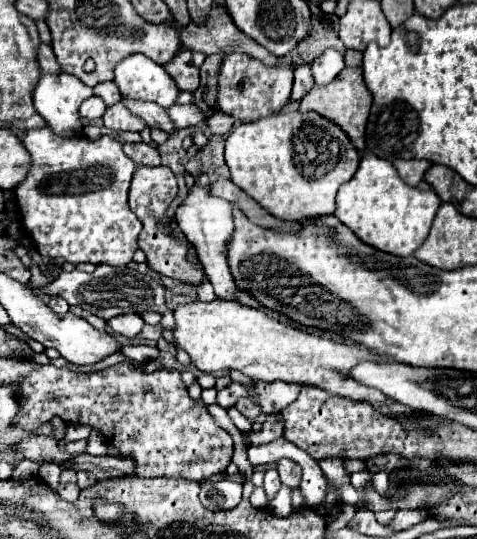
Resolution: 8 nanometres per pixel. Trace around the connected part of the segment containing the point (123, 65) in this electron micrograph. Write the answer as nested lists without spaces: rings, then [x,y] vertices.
[[[130,54],[116,64],[114,84],[128,98],[150,100],[164,108],[172,106],[180,94],[174,80],[170,80],[170,74],[142,54]]]

